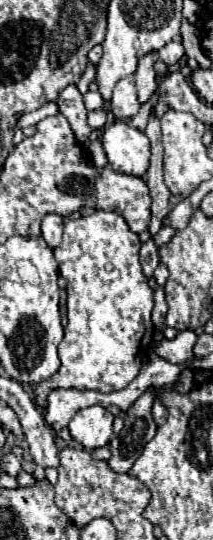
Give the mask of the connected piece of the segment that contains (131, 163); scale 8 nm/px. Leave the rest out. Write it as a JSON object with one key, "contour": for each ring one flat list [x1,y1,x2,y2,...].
{"contour":[[115,120,103,132,103,148,113,170,139,178,145,176,151,152,149,138,141,130,133,128,127,122]]}

